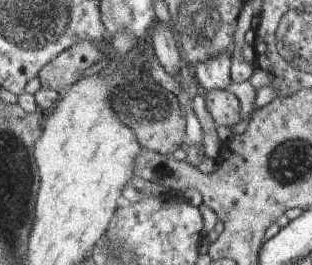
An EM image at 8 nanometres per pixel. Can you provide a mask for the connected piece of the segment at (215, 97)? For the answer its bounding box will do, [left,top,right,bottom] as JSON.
[205,89,242,127]

